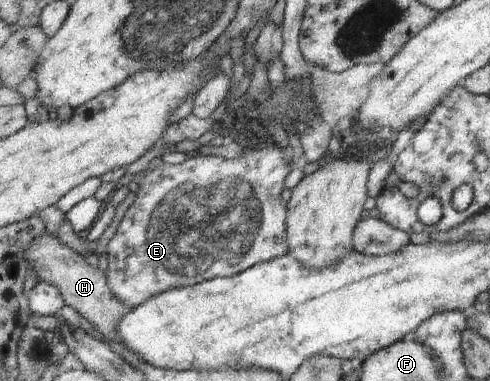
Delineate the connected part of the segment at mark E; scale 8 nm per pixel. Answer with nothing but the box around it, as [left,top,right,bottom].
[106,142,295,308]

